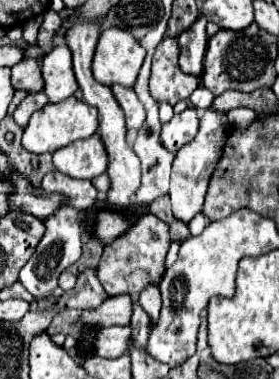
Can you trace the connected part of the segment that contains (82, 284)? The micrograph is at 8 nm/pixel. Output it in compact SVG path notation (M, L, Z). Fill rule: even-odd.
M86 269L78 275L78 283L72 291L66 291L60 299L58 299L58 307L74 307L74 309L94 309L98 307L102 301L106 299L106 291L102 289L98 277L96 277L96 269Z

